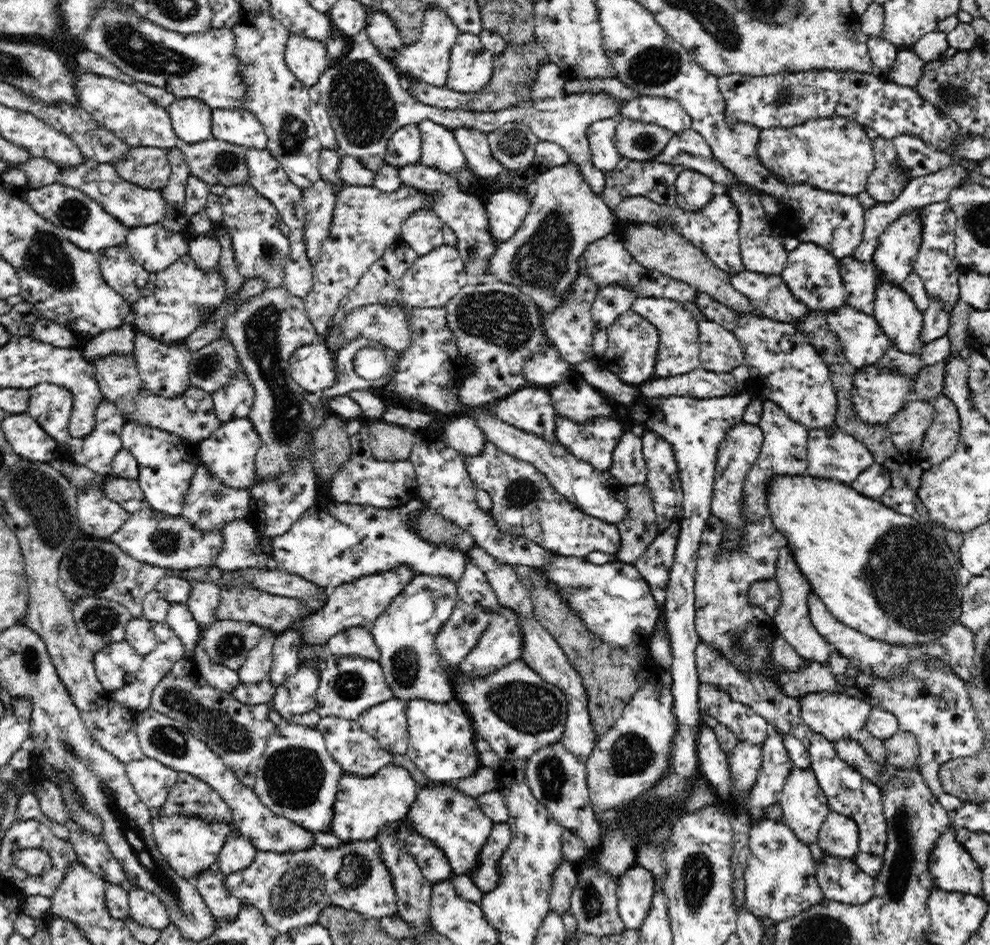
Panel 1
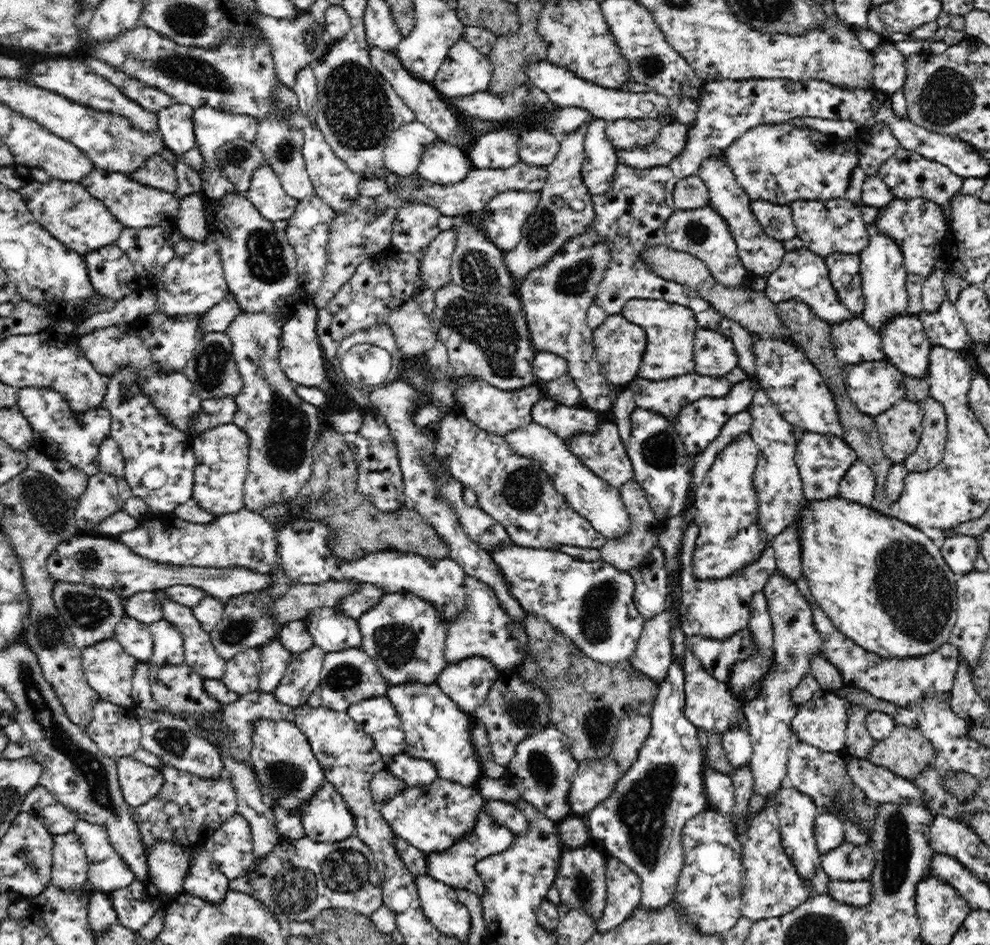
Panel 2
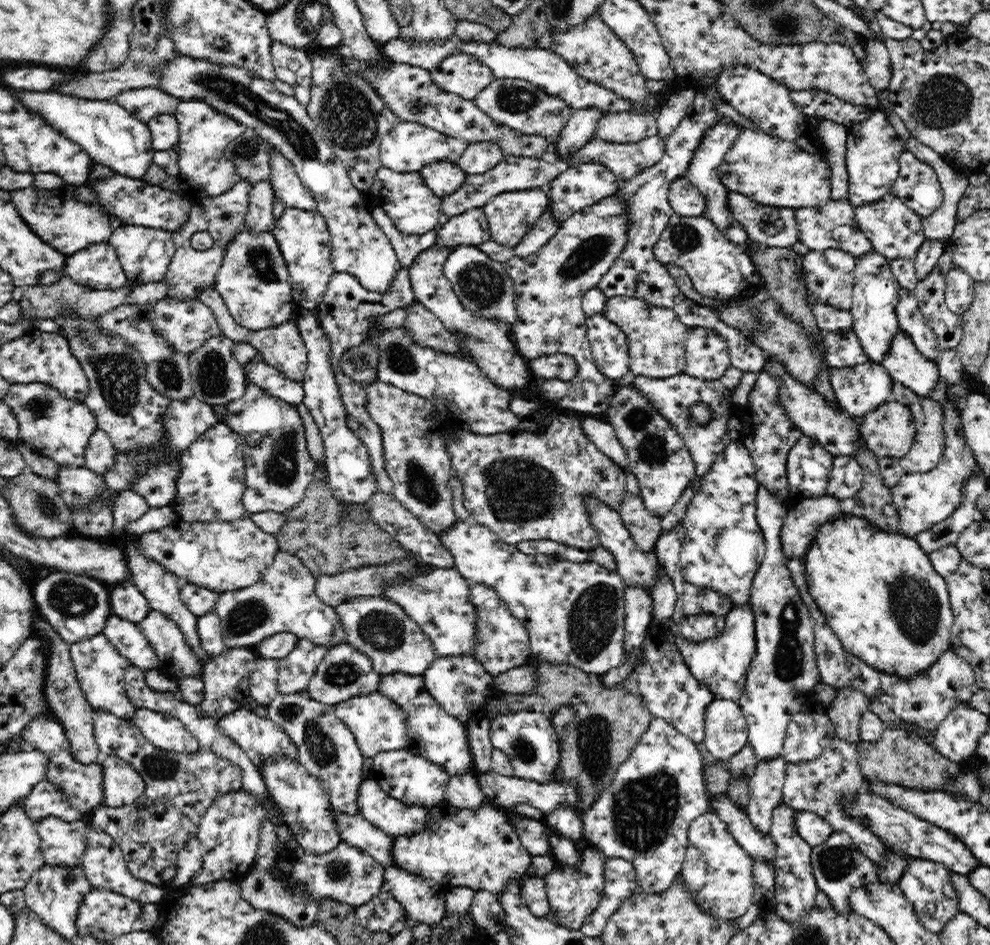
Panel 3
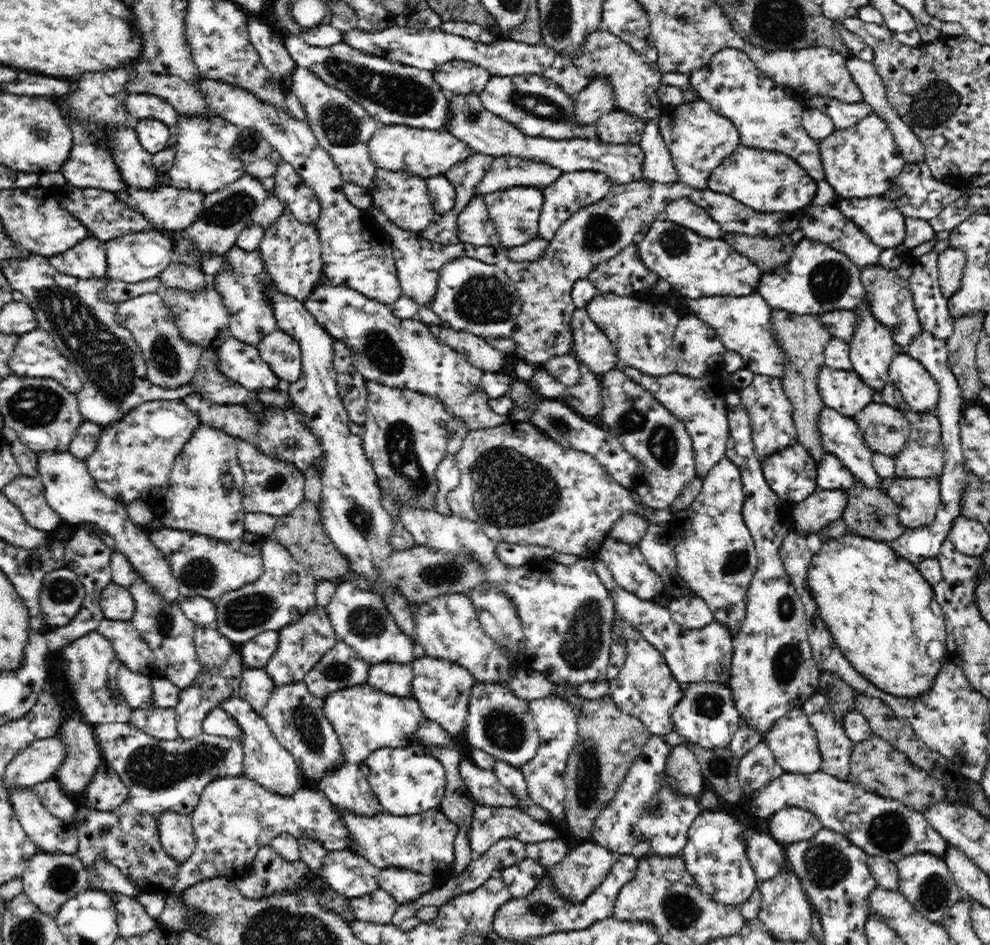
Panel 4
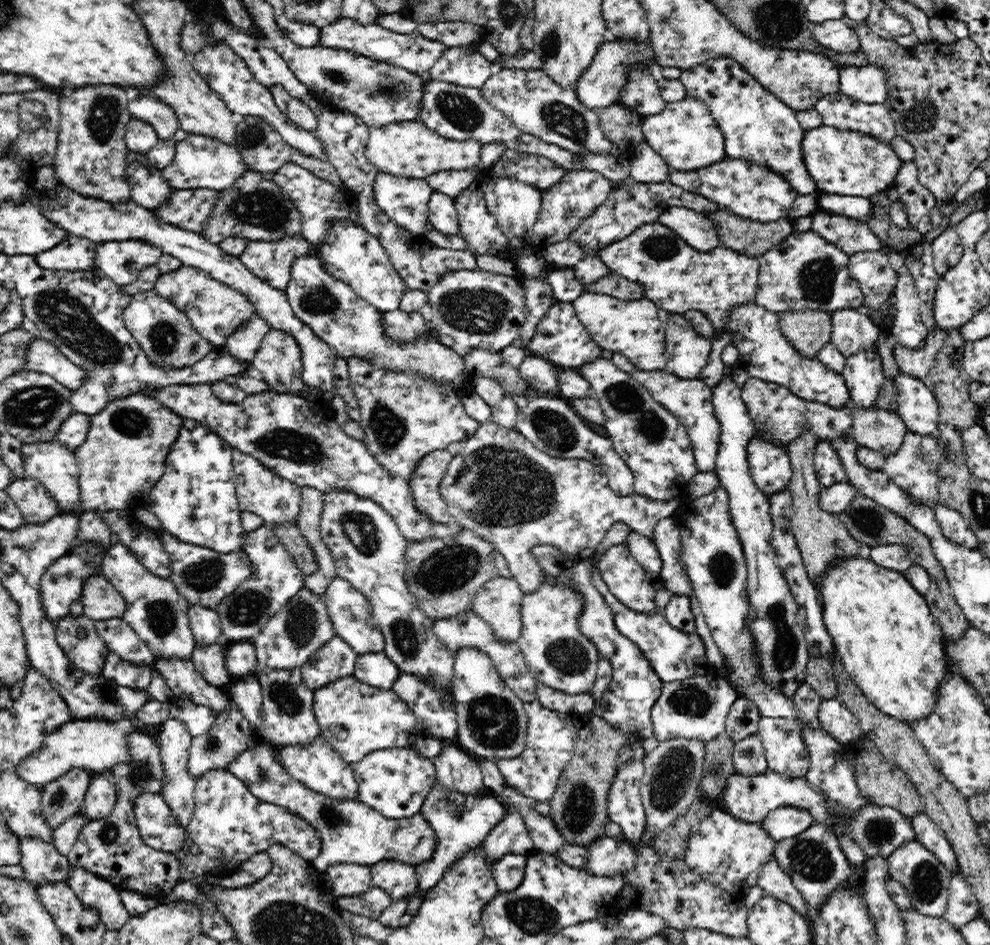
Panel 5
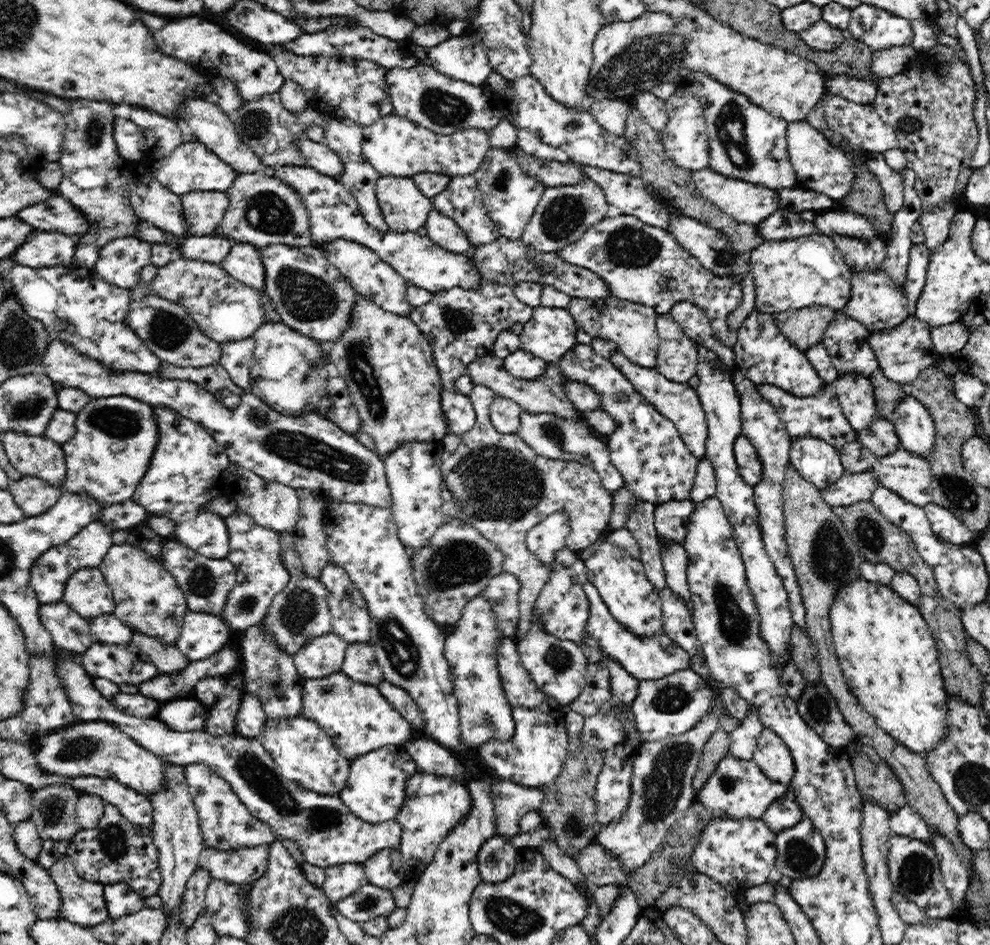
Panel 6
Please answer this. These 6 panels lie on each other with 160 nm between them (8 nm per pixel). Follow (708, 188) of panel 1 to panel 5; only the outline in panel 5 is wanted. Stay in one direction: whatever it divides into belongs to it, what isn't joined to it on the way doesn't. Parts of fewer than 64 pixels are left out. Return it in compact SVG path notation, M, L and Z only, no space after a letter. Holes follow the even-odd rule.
M642 140L630 148L630 180L642 183L668 181L673 171L658 153ZM672 205L655 222L671 228L680 238L686 240L688 246L698 252L712 252L722 245L713 221L689 208Z

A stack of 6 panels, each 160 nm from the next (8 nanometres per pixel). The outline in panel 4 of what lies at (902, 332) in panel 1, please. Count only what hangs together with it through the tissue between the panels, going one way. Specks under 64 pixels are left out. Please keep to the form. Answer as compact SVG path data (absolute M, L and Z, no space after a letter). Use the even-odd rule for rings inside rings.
M900 351L891 360L889 377L910 409L920 414L934 413L939 400L939 384L918 359Z

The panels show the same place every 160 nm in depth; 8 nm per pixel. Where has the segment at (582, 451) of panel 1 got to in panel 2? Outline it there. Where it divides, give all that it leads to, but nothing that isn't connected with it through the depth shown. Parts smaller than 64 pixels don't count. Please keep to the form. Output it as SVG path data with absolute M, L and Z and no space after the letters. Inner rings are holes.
M540 398L532 408L532 417L534 423L549 428L564 442L578 433L593 435L601 423L597 411L569 407L552 398Z

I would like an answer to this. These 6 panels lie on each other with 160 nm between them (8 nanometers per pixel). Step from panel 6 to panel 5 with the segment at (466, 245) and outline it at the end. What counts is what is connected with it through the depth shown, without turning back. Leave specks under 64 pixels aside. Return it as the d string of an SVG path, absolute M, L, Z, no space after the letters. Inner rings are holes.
M434 190L429 202L428 222L444 236L458 236L459 222L453 198Z

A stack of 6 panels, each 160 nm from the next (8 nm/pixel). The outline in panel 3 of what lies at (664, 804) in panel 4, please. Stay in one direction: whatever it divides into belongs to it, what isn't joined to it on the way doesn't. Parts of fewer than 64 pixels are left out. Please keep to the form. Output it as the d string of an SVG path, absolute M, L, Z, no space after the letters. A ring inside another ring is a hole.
M654 717L636 748L618 767L610 787L602 792L586 812L580 814L583 836L606 857L629 860L636 871L638 890L650 894L667 891L681 872L690 823L711 809L704 769L705 764L695 742L680 734L663 718Z

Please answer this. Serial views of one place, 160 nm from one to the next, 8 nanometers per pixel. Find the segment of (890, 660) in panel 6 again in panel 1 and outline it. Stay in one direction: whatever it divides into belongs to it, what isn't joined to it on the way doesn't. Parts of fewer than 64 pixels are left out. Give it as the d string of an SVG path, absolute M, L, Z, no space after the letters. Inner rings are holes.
M809 473L798 474L798 476L788 476L787 474L772 476L770 484L767 485L766 498L771 522L774 523L774 527L778 528L779 532L782 532L788 547L794 555L798 569L812 586L812 592L819 597L836 620L842 621L842 624L849 625L850 628L862 632L870 639L890 645L909 647L936 643L945 630L952 628L954 624L959 622L961 599L964 592L959 577L961 563L957 561L956 553L948 546L948 542L942 532L938 532L928 525L917 522L910 516L902 515L888 508L880 500L864 496L857 489L852 488L851 485L844 484L840 480L833 481L826 478L818 478L810 476Z

